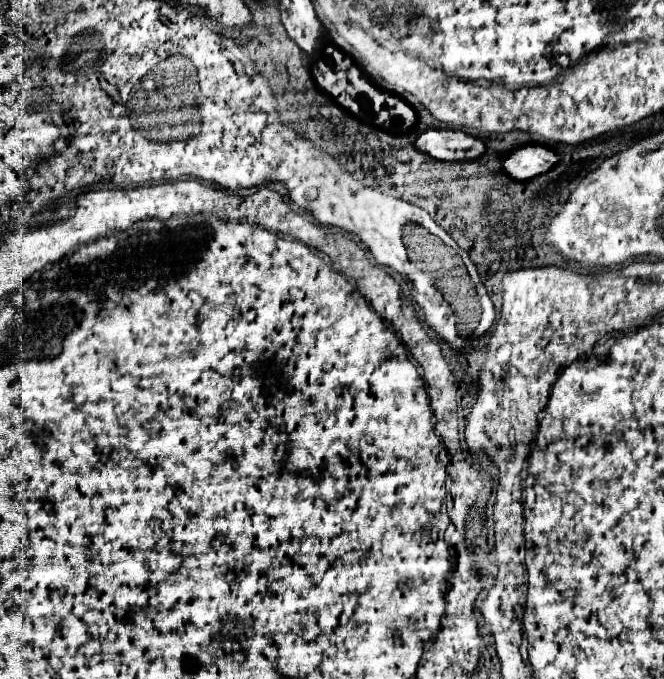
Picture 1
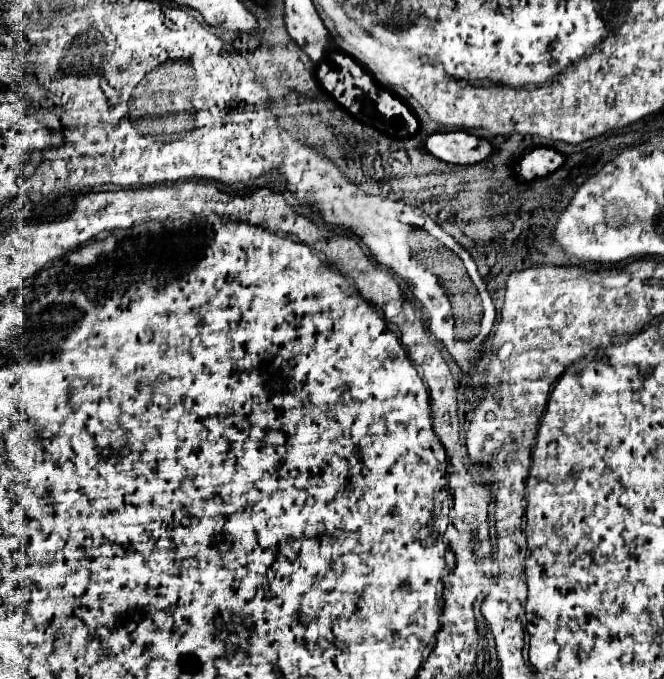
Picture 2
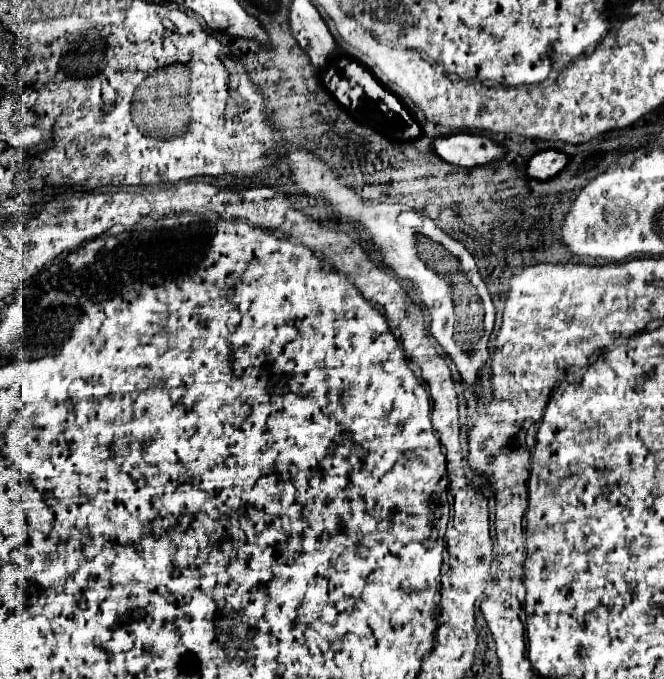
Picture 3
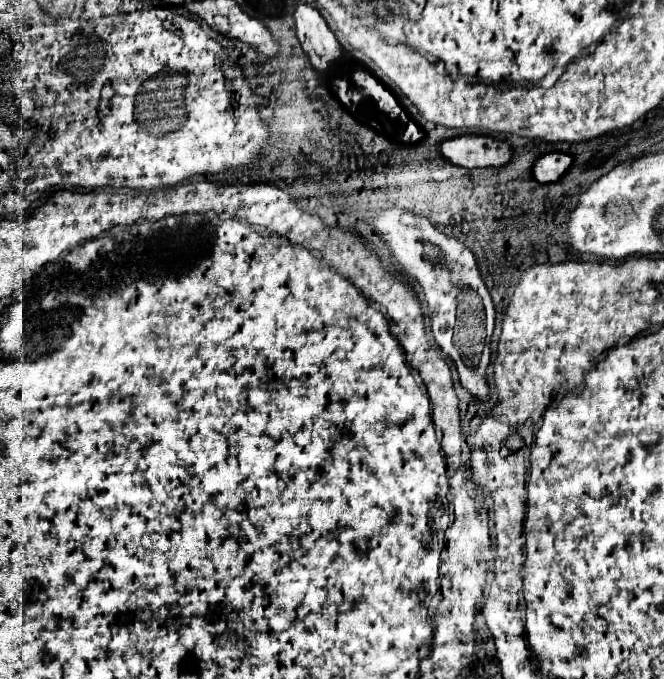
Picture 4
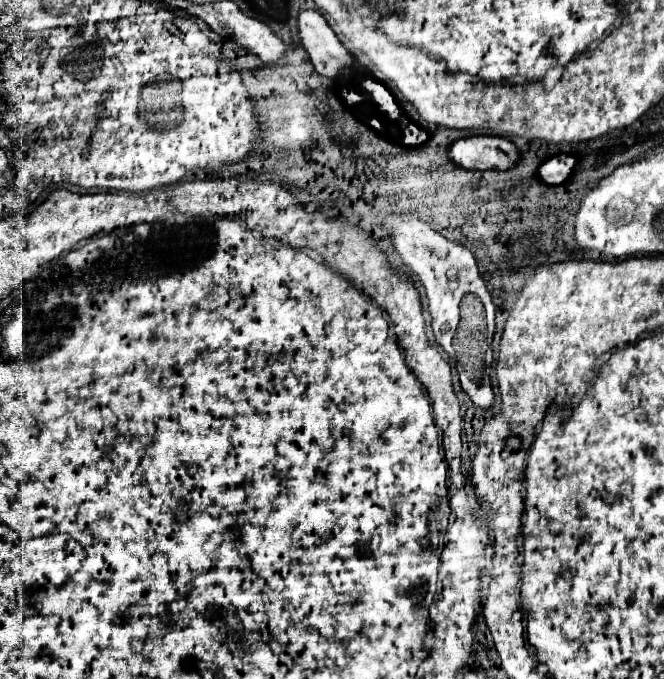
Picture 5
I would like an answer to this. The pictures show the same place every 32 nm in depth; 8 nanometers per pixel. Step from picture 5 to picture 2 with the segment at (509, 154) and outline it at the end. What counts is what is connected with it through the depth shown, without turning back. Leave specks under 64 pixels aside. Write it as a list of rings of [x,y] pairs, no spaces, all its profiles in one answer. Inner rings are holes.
[[[464,130],[426,134],[424,148],[438,160],[450,164],[476,164],[492,154],[488,140],[472,136]]]

